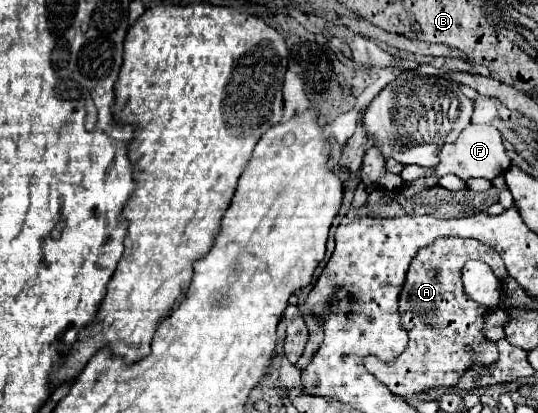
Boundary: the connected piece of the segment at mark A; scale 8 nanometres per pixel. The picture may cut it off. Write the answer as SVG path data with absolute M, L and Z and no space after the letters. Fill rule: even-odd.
M440 237L426 249L420 249L418 257L414 257L406 273L398 307L410 341L394 363L383 363L372 356L366 358L366 369L386 383L392 393L400 393L402 397L416 397L432 387L452 387L456 385L460 373L470 365L490 365L494 363L494 357L498 357L494 343L482 337L486 309L470 301L462 289L460 271L468 259L480 259L488 263L498 279L506 279L506 269L500 255L476 239ZM466 345L474 349L474 355L464 351Z

